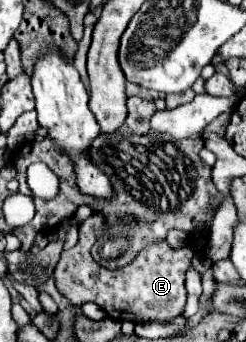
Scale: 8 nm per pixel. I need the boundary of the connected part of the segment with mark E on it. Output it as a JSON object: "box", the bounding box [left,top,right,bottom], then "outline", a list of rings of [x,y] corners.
{"box":[55,213,193,323],"outline":[[[93,213],[91,217],[87,217],[81,225],[79,225],[79,241],[75,247],[71,247],[69,251],[61,253],[59,263],[55,265],[55,285],[57,291],[67,297],[73,305],[81,305],[81,303],[95,303],[99,305],[111,319],[129,319],[133,323],[147,323],[147,321],[157,321],[157,323],[171,323],[175,317],[183,315],[185,309],[185,301],[187,301],[187,291],[185,291],[185,271],[191,265],[191,257],[193,251],[191,247],[183,247],[183,249],[173,249],[169,247],[169,243],[157,241],[157,243],[149,243],[135,259],[133,263],[121,267],[121,269],[107,269],[101,263],[97,263],[91,255],[91,247],[99,241],[101,231],[107,231],[107,219],[101,213]]]}

